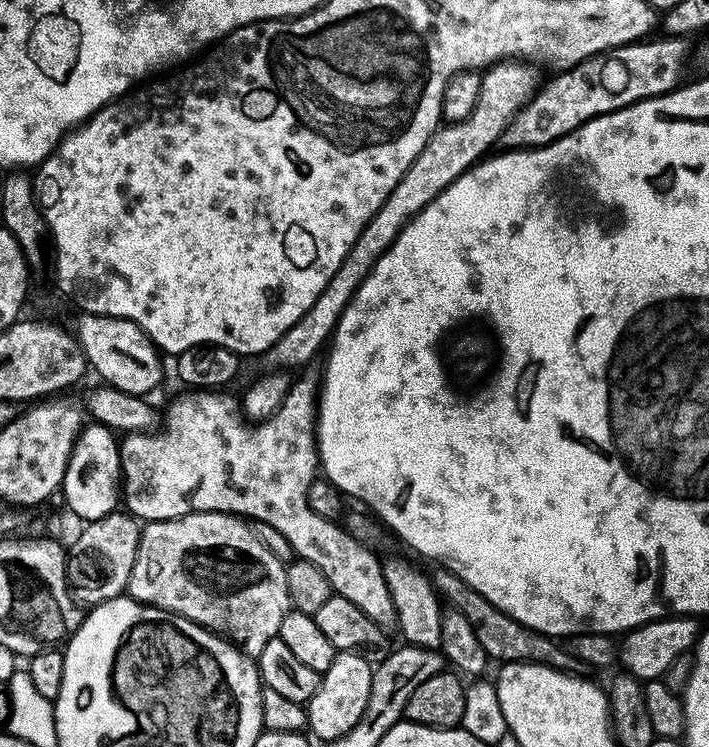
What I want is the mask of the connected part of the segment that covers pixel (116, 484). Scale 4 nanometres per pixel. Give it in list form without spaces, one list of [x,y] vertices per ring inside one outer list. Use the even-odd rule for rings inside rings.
[[[85,423],[80,437],[72,447],[70,462],[66,466],[62,497],[68,508],[80,522],[97,520],[117,511],[122,500],[122,477],[120,475],[120,445],[117,433],[105,424]]]

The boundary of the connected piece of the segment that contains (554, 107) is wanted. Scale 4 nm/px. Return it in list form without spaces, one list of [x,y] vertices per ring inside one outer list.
[[[682,36],[652,39],[621,44],[581,60],[572,68],[557,71],[553,75],[556,77],[537,88],[532,100],[514,114],[502,137],[503,147],[508,150],[541,148],[594,118],[671,92],[681,83],[680,75],[688,64],[689,41]]]

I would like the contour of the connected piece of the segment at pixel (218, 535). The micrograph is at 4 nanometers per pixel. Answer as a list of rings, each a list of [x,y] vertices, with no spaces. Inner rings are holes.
[[[195,512],[173,520],[145,523],[140,529],[138,554],[134,558],[134,570],[130,570],[127,595],[139,604],[165,608],[201,624],[209,632],[227,638],[249,658],[259,658],[266,642],[279,637],[282,618],[290,610],[286,566],[262,546],[255,531],[241,517],[230,512]]]

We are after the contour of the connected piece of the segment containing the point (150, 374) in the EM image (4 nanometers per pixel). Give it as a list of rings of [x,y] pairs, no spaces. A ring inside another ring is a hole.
[[[93,312],[77,315],[74,335],[84,351],[87,367],[101,377],[103,383],[126,394],[147,397],[160,384],[164,376],[162,353],[146,333],[134,322],[121,316],[99,316]]]

